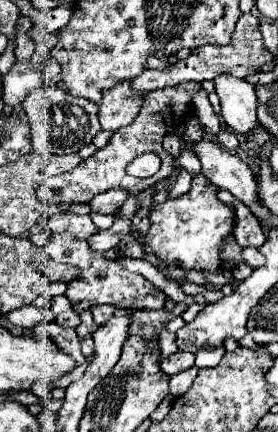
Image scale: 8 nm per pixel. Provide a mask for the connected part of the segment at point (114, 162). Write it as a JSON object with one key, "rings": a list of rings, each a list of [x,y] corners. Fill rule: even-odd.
{"rings":[[[187,81],[175,87],[167,87],[167,89],[155,89],[151,93],[145,95],[143,107],[139,111],[139,115],[135,117],[135,121],[123,129],[117,129],[115,135],[111,137],[109,145],[105,149],[95,151],[93,157],[81,161],[73,171],[57,175],[47,179],[39,189],[37,189],[37,197],[41,203],[45,205],[77,205],[77,203],[89,203],[91,197],[95,197],[97,193],[103,193],[111,187],[125,187],[131,193],[139,193],[155,183],[159,183],[161,179],[165,179],[171,171],[173,171],[173,157],[161,147],[161,139],[165,137],[165,133],[173,127],[173,121],[169,115],[179,115],[181,121],[185,121],[185,117],[189,115],[191,109],[191,99],[193,95],[201,89],[201,83],[195,81]],[[141,153],[155,153],[161,159],[161,169],[157,175],[147,177],[147,179],[137,179],[137,177],[129,177],[125,167],[139,157]]]}

